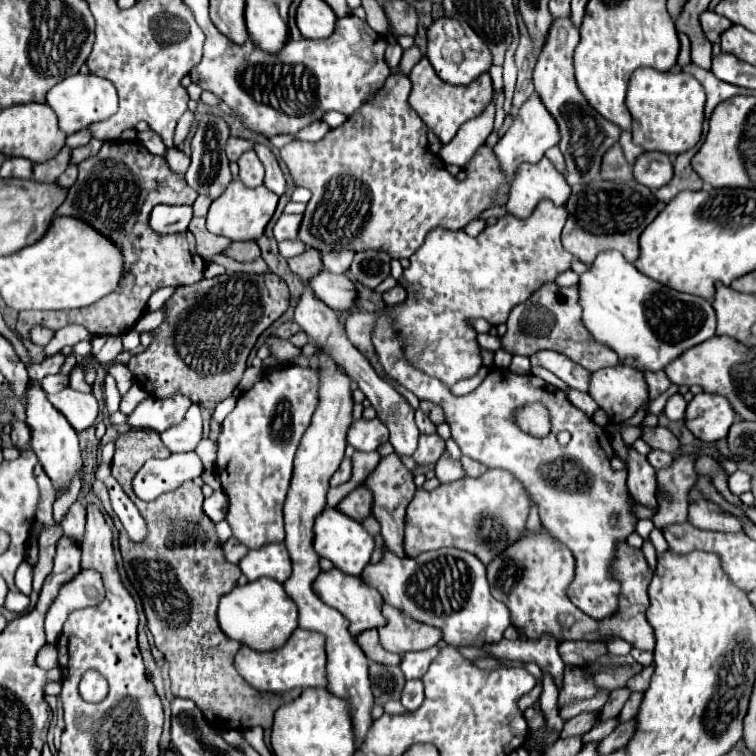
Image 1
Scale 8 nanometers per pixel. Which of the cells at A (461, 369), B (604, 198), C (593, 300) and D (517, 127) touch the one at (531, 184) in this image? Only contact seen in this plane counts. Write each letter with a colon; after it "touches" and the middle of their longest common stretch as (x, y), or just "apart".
A: touches (535, 206)
B: touches (569, 197)
C: apart
D: touches (516, 176)

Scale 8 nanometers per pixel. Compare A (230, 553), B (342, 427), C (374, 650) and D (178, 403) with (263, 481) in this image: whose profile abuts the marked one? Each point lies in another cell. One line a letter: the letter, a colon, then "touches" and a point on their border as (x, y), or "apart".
A: touches (239, 542)
B: touches (297, 448)
C: apart
D: apart

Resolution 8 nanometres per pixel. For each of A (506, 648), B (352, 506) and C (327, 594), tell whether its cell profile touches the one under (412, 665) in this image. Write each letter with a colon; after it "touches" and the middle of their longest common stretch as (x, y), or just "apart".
A: apart
B: apart
C: apart

